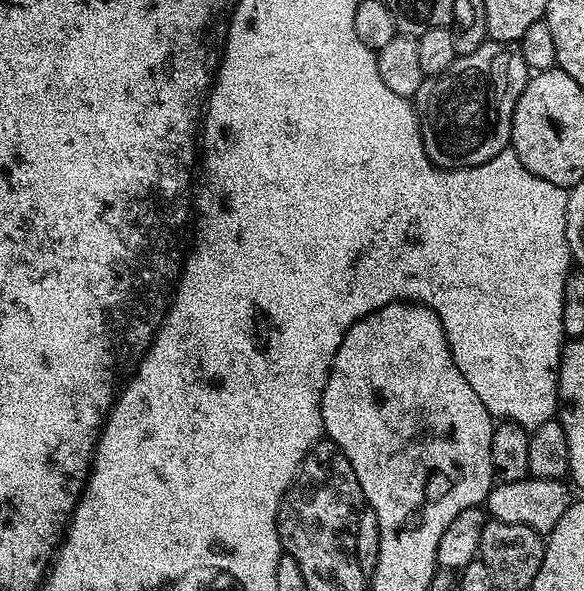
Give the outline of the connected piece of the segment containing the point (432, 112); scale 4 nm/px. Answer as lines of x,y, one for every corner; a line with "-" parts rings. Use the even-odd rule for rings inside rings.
486,42
479,46
479,50
475,50
475,54
458,56
447,70
443,70
443,74
427,76
415,97
427,158
431,158
431,162
437,168
470,168
506,151
511,144
509,135
511,118
515,114
515,102
519,102
519,94
523,94
523,86
527,86
530,75
527,62
523,62
520,47

